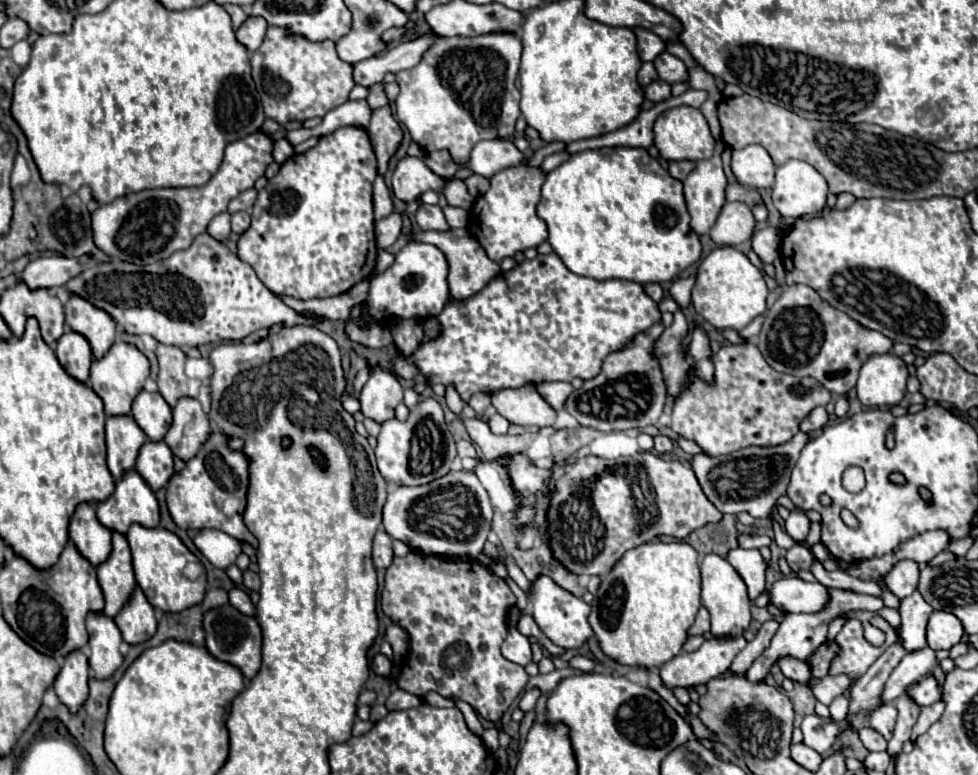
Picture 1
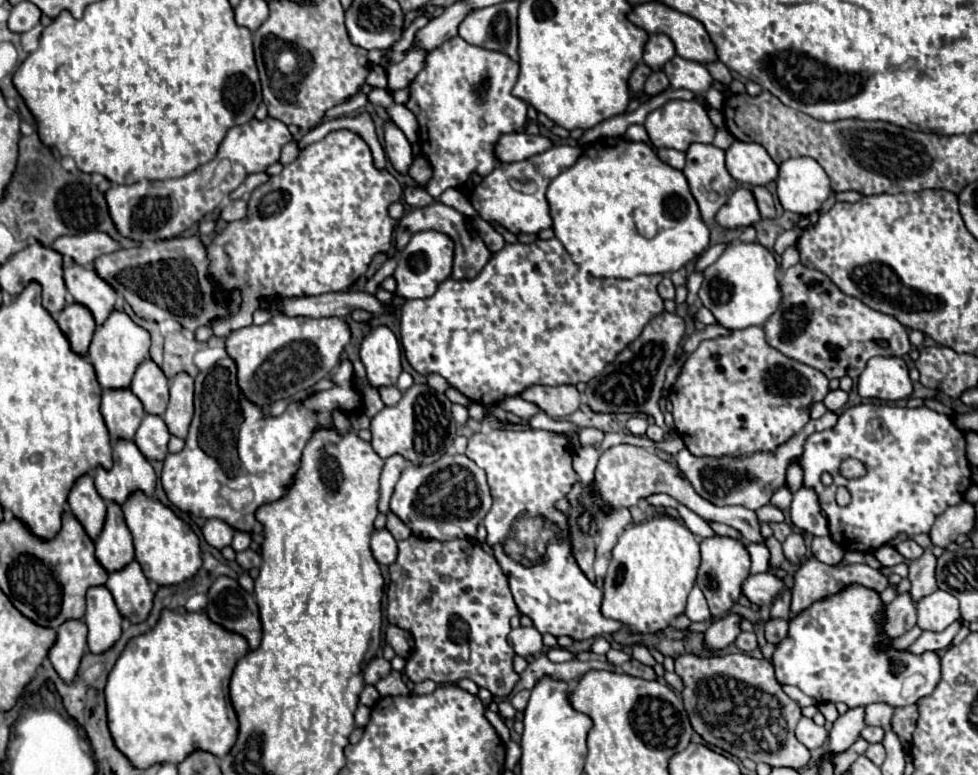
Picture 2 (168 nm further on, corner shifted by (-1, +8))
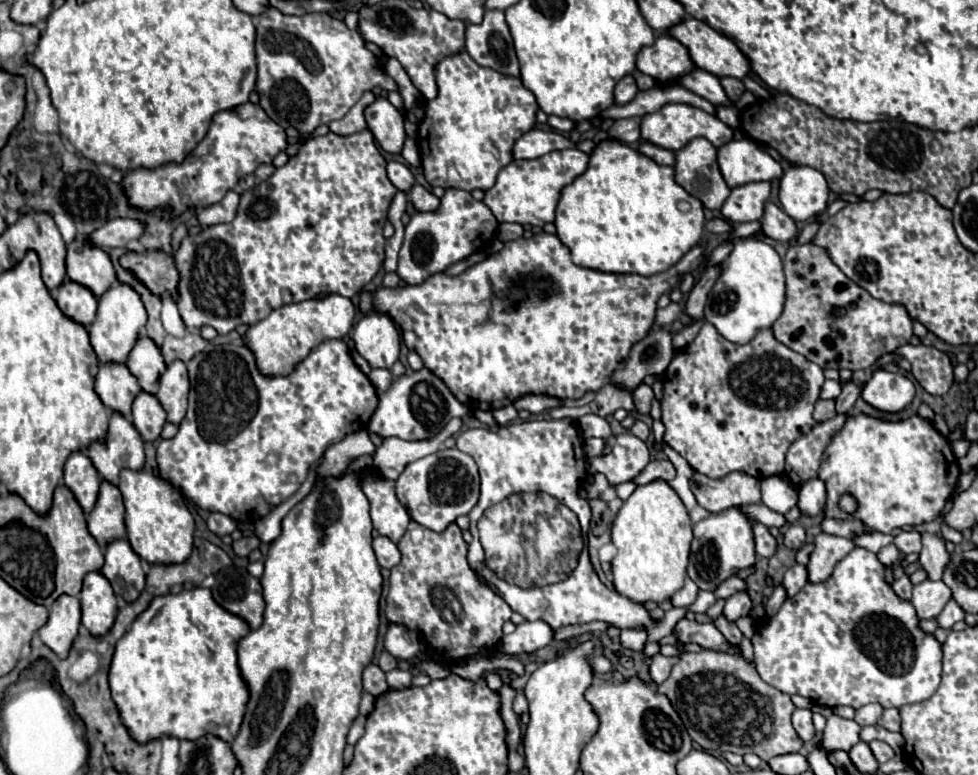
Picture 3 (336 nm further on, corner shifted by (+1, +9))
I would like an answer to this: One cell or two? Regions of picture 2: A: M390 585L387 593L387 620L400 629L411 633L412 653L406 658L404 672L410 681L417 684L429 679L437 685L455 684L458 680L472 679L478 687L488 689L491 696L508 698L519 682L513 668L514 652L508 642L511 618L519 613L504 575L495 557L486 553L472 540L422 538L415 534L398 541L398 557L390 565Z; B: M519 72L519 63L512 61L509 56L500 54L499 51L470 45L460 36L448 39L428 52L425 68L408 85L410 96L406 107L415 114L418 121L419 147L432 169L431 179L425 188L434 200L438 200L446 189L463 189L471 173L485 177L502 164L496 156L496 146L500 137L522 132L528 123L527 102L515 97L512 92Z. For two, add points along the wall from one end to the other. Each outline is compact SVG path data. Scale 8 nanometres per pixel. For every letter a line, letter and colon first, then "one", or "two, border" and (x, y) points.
A: one
B: one

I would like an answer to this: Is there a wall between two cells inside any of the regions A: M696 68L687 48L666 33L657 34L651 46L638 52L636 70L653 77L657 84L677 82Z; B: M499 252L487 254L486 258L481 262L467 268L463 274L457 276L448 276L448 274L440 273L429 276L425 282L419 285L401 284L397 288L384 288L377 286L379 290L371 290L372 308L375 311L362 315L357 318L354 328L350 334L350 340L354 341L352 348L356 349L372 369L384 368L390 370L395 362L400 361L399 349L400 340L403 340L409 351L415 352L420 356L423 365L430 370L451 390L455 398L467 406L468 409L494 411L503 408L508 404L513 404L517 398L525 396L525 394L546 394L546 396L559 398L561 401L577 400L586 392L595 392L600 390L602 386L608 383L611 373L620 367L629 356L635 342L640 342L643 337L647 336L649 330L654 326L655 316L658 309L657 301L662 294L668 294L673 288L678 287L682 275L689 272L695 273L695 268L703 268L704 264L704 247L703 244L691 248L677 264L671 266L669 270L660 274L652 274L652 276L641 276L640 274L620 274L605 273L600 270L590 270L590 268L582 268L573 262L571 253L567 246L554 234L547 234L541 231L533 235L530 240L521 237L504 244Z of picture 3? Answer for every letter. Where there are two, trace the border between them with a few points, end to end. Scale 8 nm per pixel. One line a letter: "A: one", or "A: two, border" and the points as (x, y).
A: one
B: two, border (375, 311), (382, 311), (393, 321), (401, 339)

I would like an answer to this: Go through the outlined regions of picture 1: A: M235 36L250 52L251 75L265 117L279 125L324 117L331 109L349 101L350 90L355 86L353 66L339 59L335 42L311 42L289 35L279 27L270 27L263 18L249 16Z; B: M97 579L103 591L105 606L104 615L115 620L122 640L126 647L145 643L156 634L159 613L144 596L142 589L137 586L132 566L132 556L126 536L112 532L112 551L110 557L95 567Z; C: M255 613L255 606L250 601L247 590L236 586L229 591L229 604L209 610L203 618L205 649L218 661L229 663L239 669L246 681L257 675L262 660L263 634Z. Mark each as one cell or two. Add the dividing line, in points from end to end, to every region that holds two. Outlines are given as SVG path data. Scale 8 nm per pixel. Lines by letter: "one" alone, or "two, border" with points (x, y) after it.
A: two, border (269, 26), (265, 31), (262, 41), (250, 53)
B: two, border (137, 586), (117, 613), (115, 619)
C: two, border (228, 604), (244, 614), (254, 616)

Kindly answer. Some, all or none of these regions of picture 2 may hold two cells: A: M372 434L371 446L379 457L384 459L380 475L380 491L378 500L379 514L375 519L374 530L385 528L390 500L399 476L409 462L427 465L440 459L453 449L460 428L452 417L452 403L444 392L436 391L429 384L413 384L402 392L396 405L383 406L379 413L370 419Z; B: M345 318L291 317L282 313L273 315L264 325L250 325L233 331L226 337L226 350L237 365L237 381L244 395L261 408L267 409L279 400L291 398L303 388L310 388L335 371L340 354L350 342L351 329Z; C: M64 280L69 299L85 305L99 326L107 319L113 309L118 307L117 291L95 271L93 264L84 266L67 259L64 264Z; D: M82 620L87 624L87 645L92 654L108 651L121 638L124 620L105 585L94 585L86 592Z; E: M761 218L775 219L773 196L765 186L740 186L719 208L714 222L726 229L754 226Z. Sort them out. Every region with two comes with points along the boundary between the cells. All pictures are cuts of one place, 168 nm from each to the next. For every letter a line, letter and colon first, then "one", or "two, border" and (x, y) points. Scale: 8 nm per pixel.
A: two, border (384, 459), (388, 455), (398, 452), (409, 461)
B: one
C: one
D: one
E: two, border (750, 186), (749, 188), (754, 196), (761, 217)

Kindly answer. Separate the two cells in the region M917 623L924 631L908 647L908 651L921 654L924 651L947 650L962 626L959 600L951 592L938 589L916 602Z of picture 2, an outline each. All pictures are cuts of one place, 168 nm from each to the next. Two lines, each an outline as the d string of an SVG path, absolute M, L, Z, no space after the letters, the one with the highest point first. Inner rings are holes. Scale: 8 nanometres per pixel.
M938 588L916 602L916 611L916 625L927 631L943 631L953 621L961 618L959 600L951 592Z
M962 618L957 619L947 626L943 631L924 630L922 635L908 647L908 651L914 654L921 654L924 651L947 650L962 626Z

